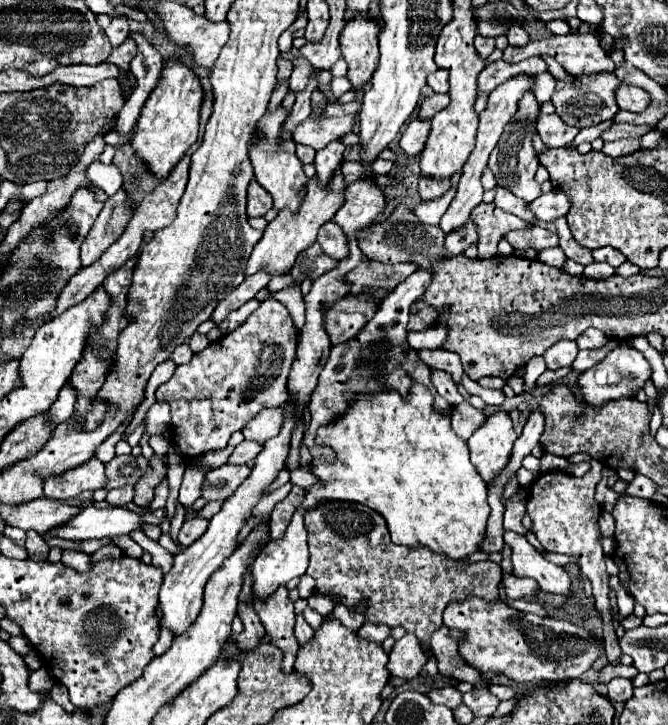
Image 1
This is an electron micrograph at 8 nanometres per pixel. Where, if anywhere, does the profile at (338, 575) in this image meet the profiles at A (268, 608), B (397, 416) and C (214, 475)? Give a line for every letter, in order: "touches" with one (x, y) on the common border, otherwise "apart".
A: apart
B: touches (386, 527)
C: apart

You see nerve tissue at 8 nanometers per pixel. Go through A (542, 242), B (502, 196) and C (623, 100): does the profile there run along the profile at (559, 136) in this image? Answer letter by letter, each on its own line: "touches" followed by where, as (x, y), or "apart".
A: apart
B: apart
C: apart

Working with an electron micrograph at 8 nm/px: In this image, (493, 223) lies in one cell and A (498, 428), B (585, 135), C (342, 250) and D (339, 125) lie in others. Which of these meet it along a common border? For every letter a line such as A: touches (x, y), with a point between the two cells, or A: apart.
A: apart
B: apart
C: apart
D: apart

